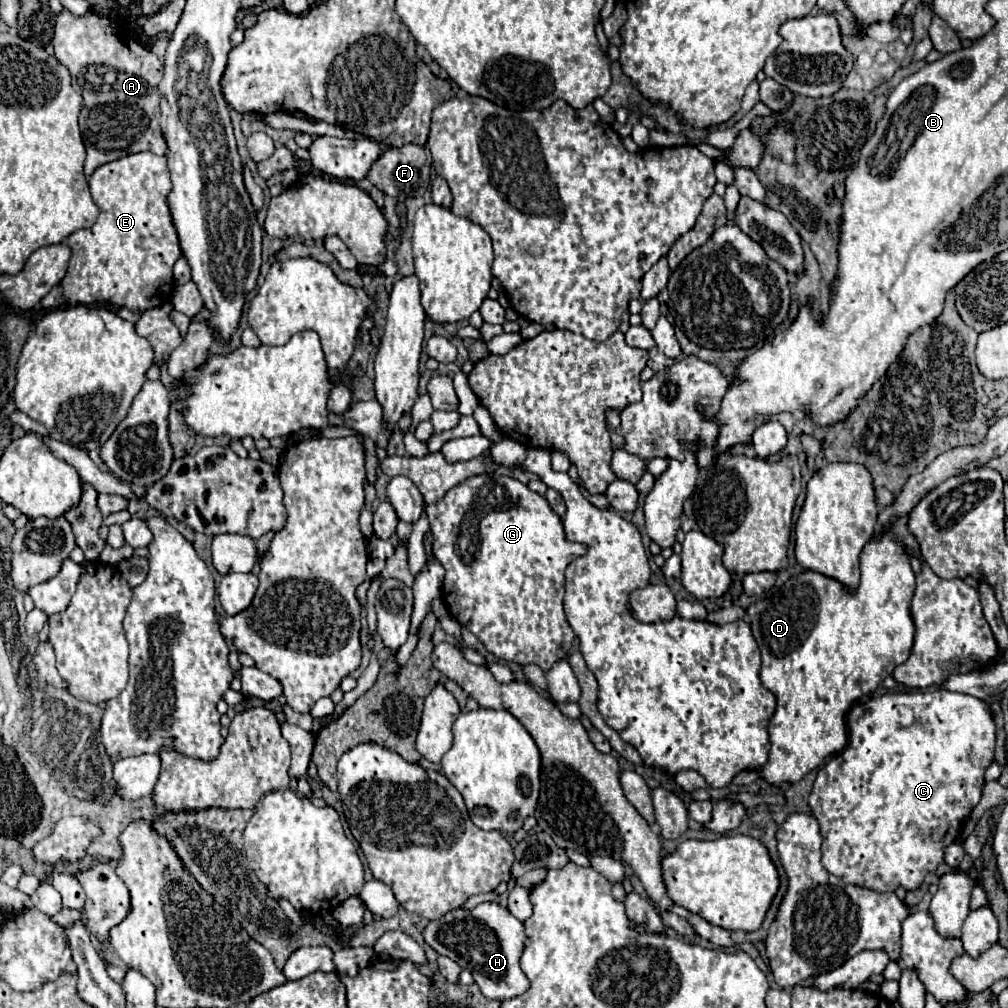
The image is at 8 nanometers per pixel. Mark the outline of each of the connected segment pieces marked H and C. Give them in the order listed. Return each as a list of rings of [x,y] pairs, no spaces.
[[[481,902],[475,908],[455,908],[445,916],[431,920],[421,932],[425,944],[437,954],[455,960],[461,968],[469,970],[487,998],[505,1000],[523,994],[529,988],[529,980],[519,968],[519,958],[525,948],[523,924],[501,904]]]
[[[927,690],[927,692],[889,692],[877,698],[871,698],[867,704],[857,704],[849,716],[847,716],[847,726],[849,726],[849,742],[847,746],[833,756],[819,772],[813,784],[813,790],[809,794],[809,808],[811,814],[819,822],[819,830],[823,836],[823,866],[827,868],[829,874],[841,878],[845,884],[855,884],[859,888],[867,888],[873,892],[889,892],[897,888],[905,888],[907,892],[913,892],[921,886],[927,874],[935,872],[937,866],[945,858],[945,848],[959,842],[963,824],[967,822],[971,810],[979,804],[981,800],[981,790],[985,784],[985,770],[993,762],[993,752],[995,752],[995,722],[991,712],[987,710],[987,704],[981,702],[975,696],[969,694],[959,694],[959,692],[949,692],[949,690]]]

